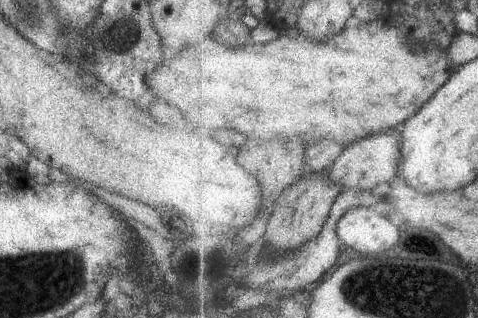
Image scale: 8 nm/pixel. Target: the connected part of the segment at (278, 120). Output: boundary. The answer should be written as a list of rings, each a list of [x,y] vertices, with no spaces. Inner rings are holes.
[[[385,16],[345,27],[341,34],[331,36],[325,42],[303,35],[293,38],[283,34],[271,42],[232,47],[223,44],[218,36],[211,37],[207,42],[199,40],[181,52],[172,52],[153,72],[145,72],[143,78],[147,88],[151,84],[153,96],[163,102],[167,100],[167,104],[179,112],[183,110],[183,118],[191,126],[207,126],[211,130],[229,126],[253,138],[259,134],[259,138],[266,141],[298,142],[304,147],[324,138],[335,138],[347,147],[367,136],[387,132],[389,128],[401,128],[458,71],[458,66],[447,59],[448,48],[441,44],[429,42],[423,52],[413,52],[401,25]]]

